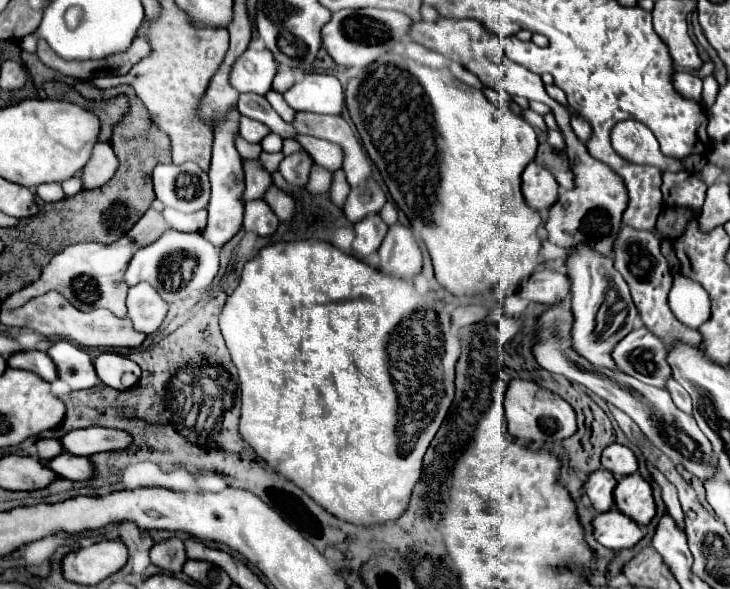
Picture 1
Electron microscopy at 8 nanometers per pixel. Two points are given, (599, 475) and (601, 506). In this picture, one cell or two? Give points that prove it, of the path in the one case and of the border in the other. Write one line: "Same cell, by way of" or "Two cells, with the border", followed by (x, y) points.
Same cell, by way of (595, 495)

